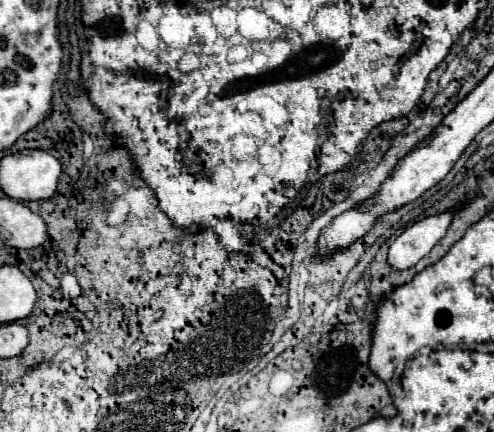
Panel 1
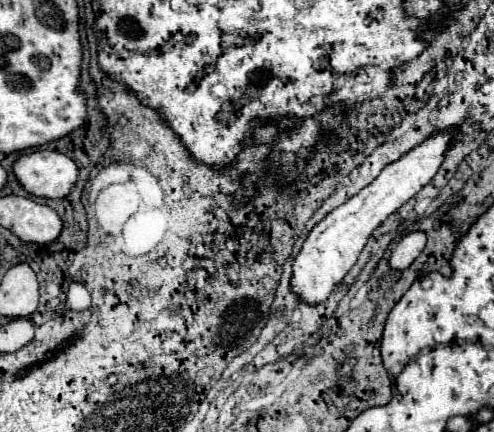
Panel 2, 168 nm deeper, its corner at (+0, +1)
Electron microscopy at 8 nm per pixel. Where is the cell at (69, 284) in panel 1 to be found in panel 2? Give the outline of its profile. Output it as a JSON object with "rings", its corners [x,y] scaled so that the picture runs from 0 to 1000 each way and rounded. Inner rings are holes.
{"rings":[[[144,655],[140,674],[136,674],[136,711],[148,720],[184,715],[184,683],[164,655]]]}

